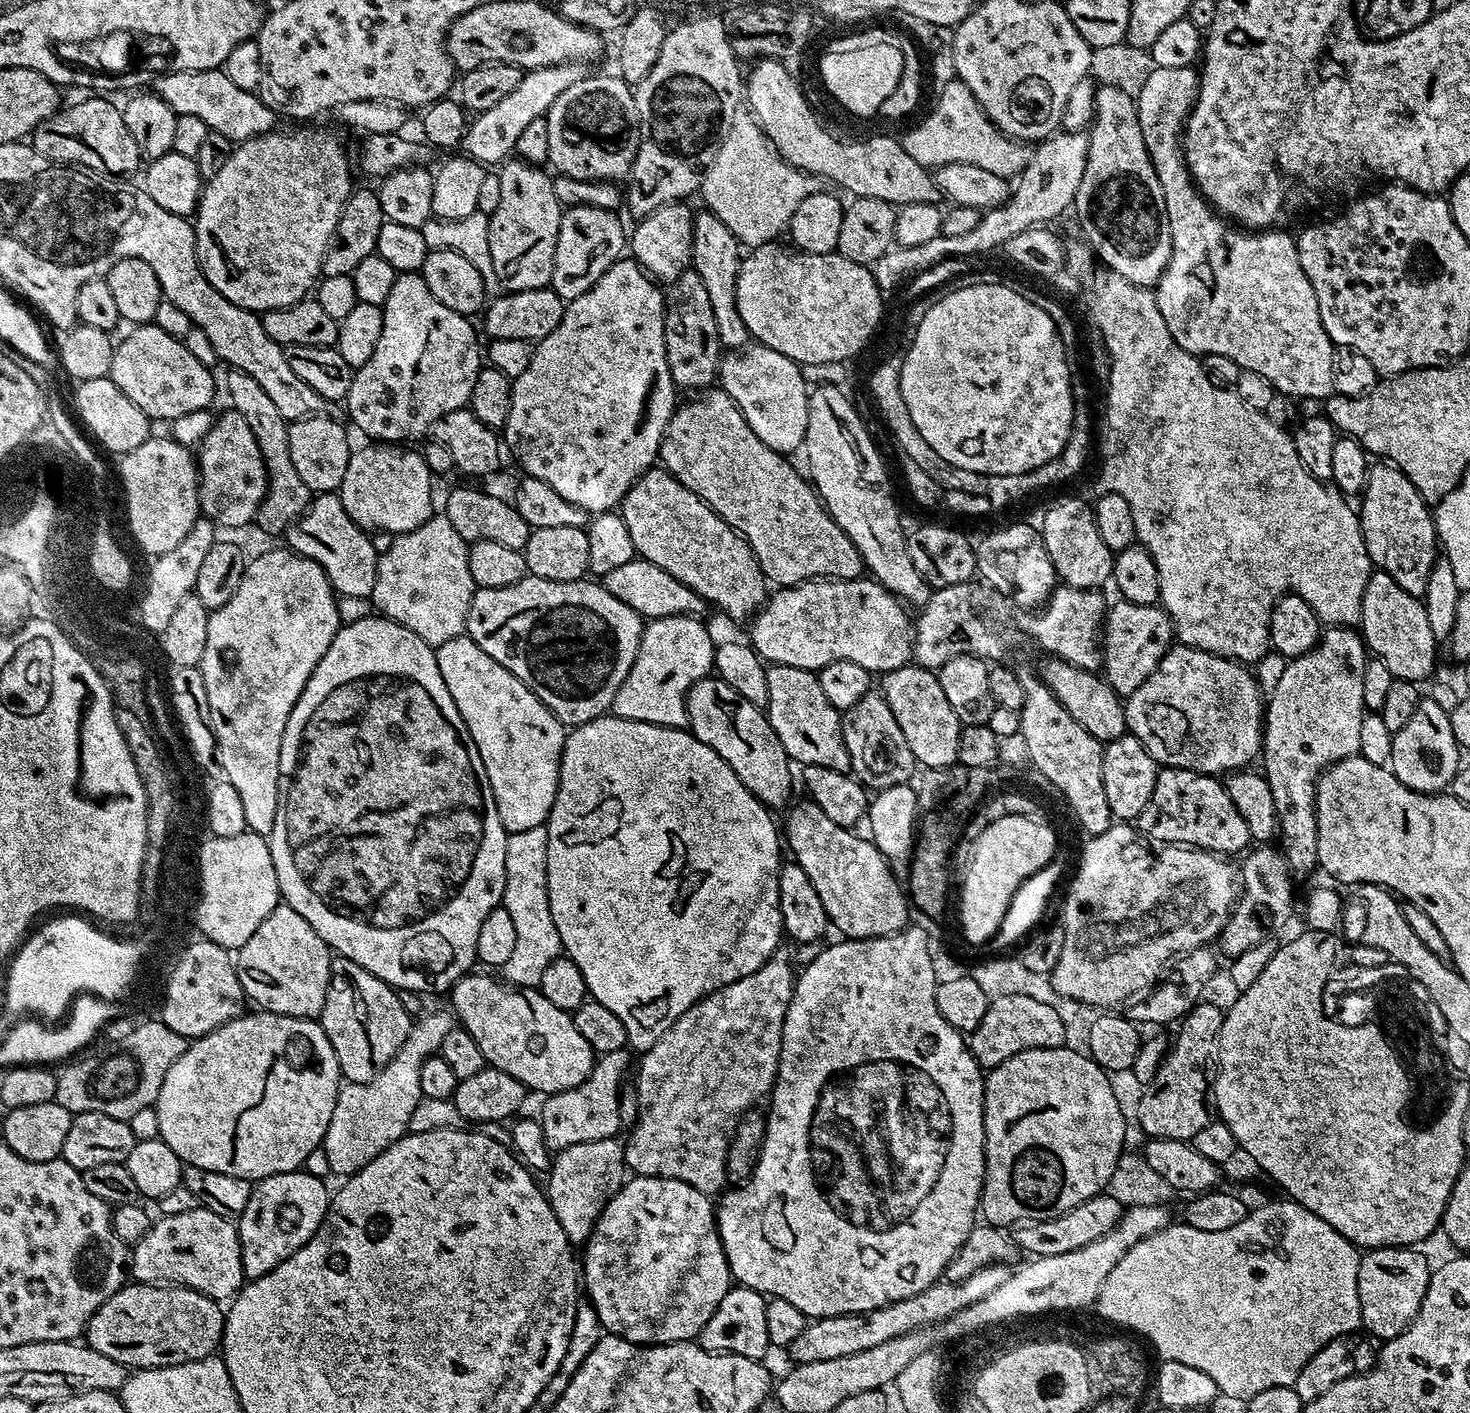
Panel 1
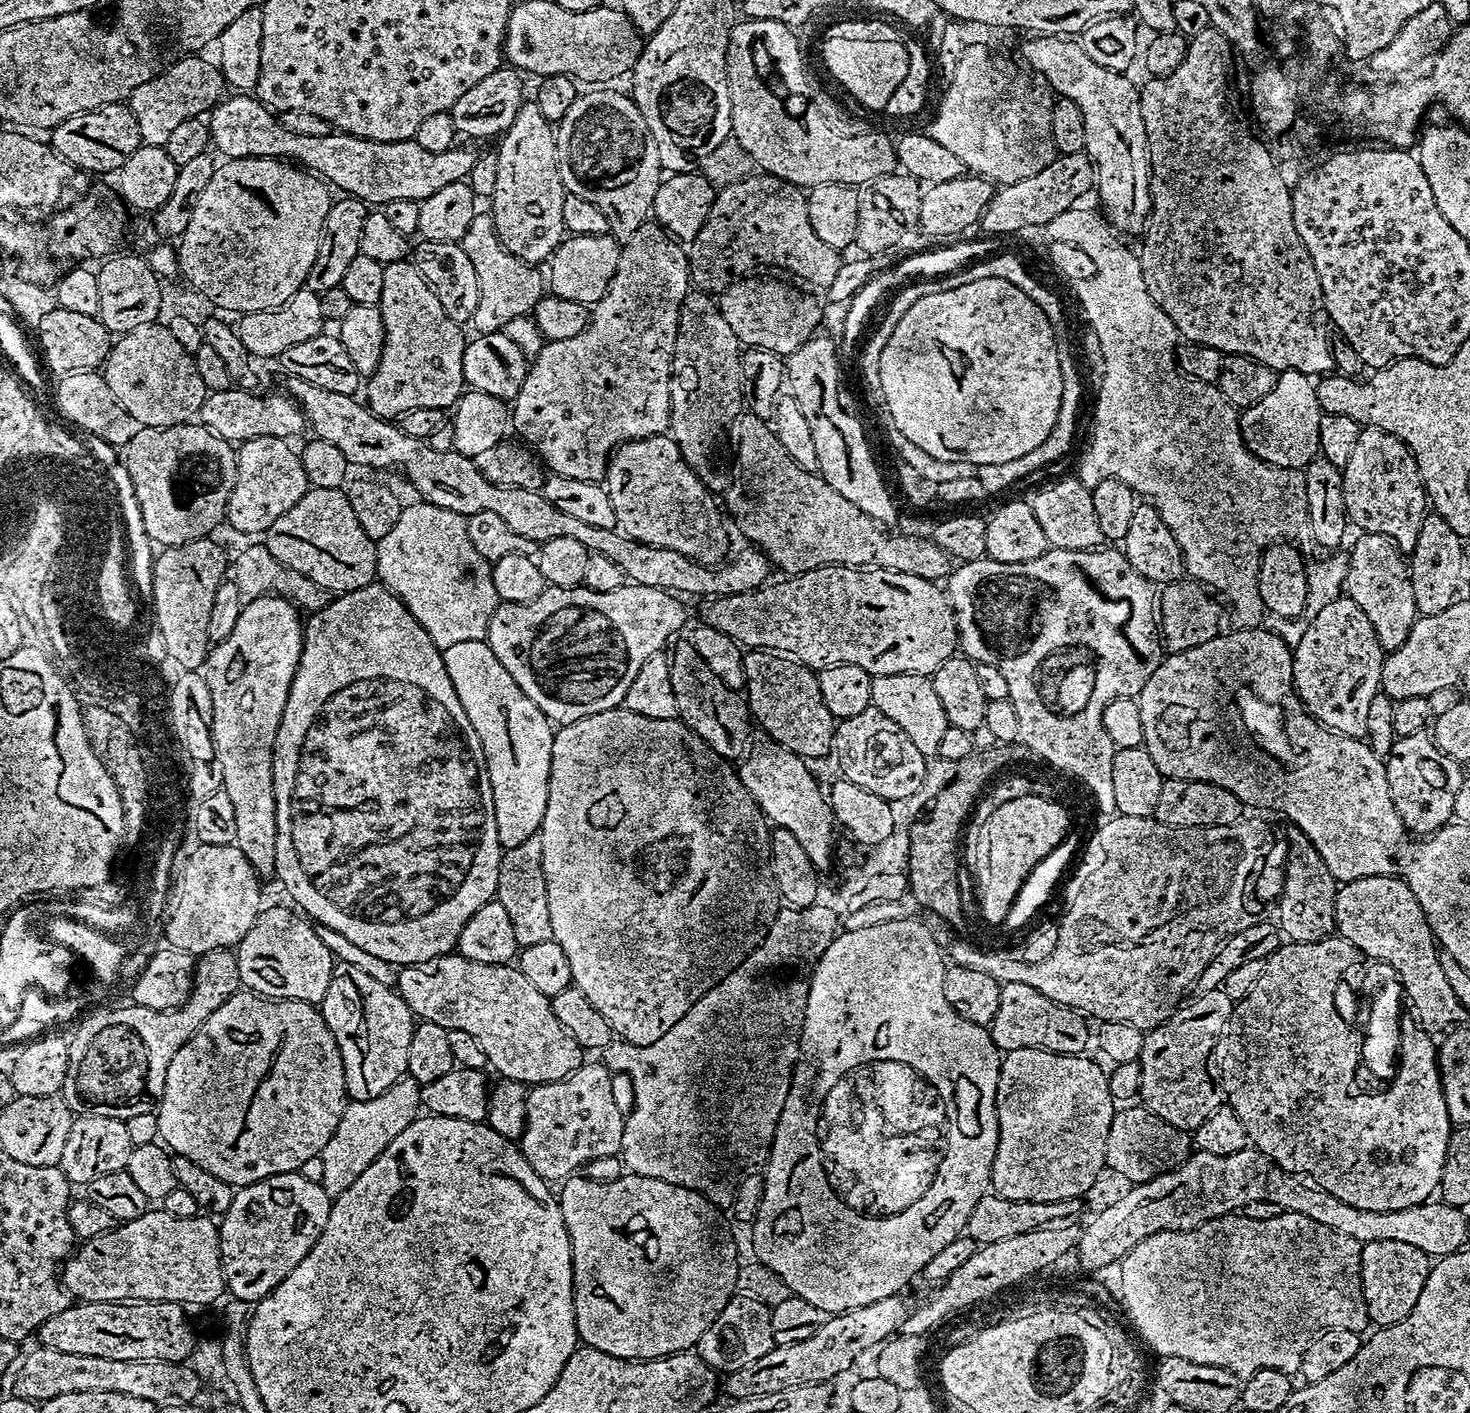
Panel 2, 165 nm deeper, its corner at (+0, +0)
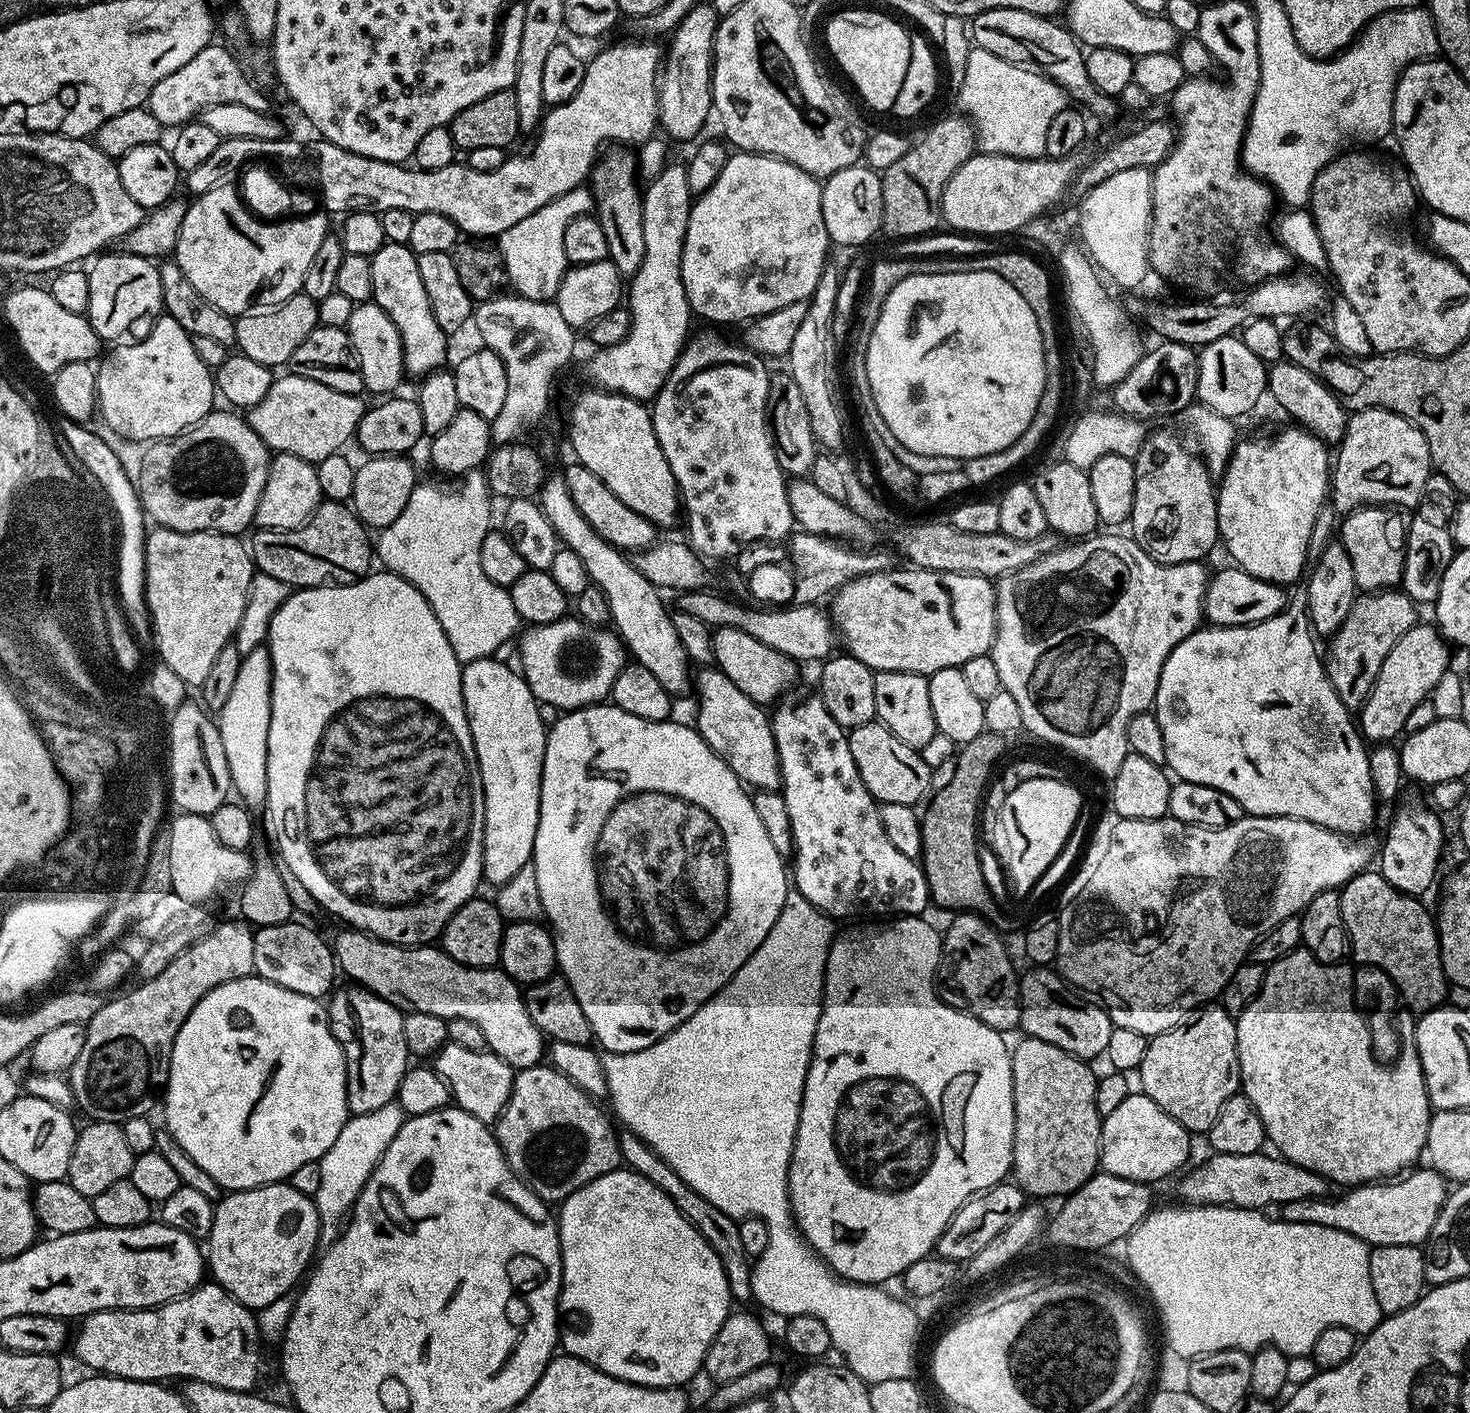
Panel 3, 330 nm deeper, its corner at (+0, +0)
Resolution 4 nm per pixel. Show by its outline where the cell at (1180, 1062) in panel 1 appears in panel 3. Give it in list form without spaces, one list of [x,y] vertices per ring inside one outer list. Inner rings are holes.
[[[1223,1006],[1201,1007],[1183,1022],[1149,1039],[1139,1076],[1143,1095],[1158,1102],[1188,1133],[1206,1134],[1226,1106],[1226,1098],[1241,1091],[1235,1019]]]

